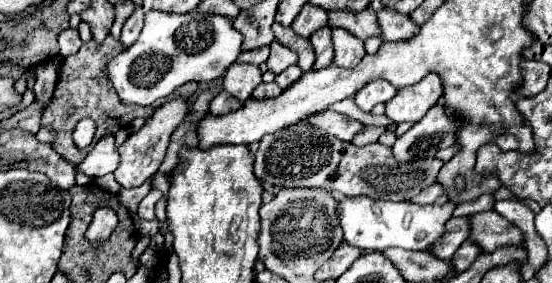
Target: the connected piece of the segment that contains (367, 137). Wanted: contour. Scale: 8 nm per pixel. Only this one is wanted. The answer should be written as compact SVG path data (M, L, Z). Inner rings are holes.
M366 126L366 128L364 128L364 132L360 132L360 136L354 136L352 144L354 144L354 146L366 146L366 144L374 144L374 142L378 142L378 138L380 138L380 134L382 134L384 130L386 130L386 128L374 128L374 126Z

